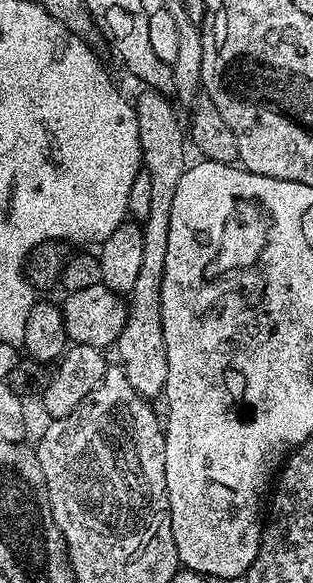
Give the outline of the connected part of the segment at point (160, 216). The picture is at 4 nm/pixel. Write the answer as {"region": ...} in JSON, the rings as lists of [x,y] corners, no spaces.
{"region":[[[146,88],[143,93],[135,97],[137,122],[139,123],[139,143],[141,144],[141,164],[143,171],[151,175],[151,211],[143,218],[143,267],[139,267],[139,276],[135,278],[135,287],[127,295],[127,316],[121,334],[117,336],[115,350],[116,360],[121,370],[127,375],[131,387],[139,391],[139,395],[146,399],[154,399],[160,393],[166,392],[167,383],[167,343],[163,335],[161,322],[161,280],[165,274],[165,259],[167,257],[167,227],[171,227],[171,203],[175,200],[175,187],[179,187],[179,179],[187,168],[185,161],[185,145],[187,149],[187,133],[183,128],[183,121],[177,118],[173,110],[174,102],[168,96],[156,89]]]}

